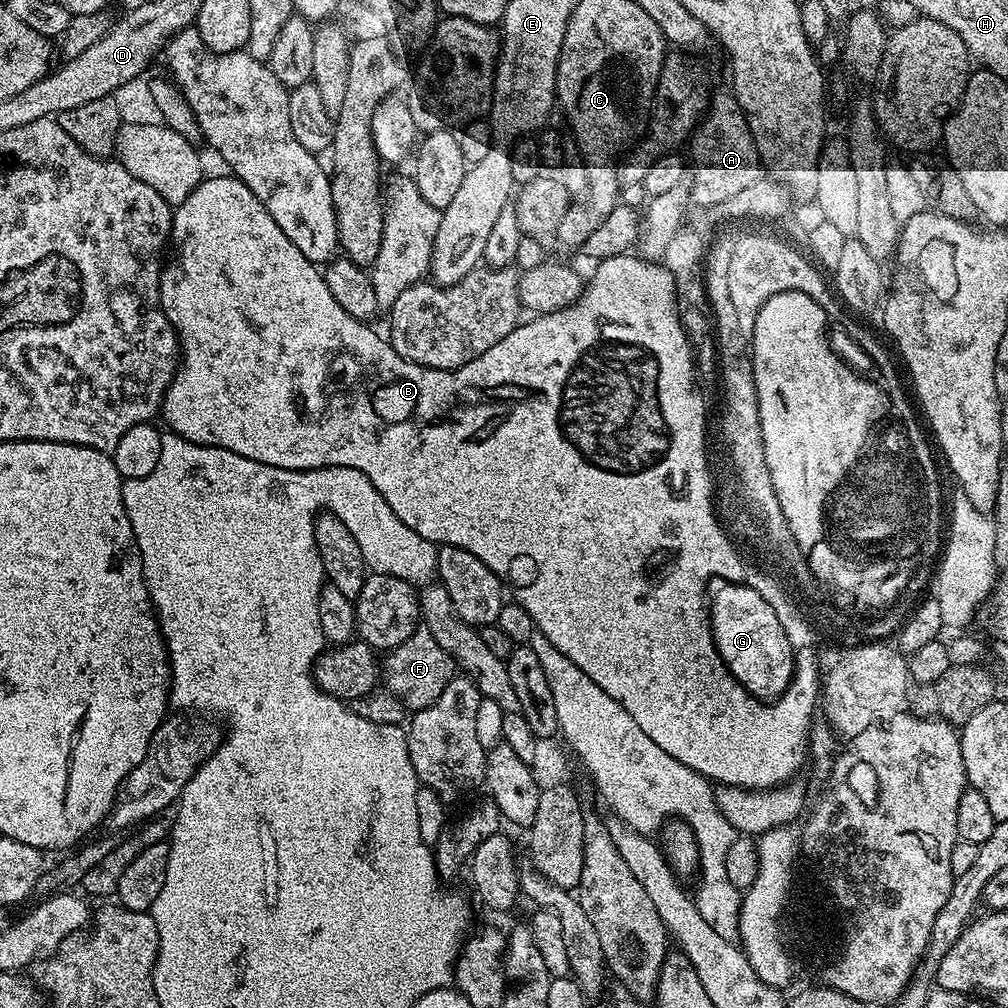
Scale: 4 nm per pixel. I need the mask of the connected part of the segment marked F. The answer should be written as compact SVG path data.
M418 626L402 646L391 649L388 656L382 660L382 684L388 691L393 692L405 709L417 710L430 706L442 694L447 684L457 675L456 661L434 642L434 634L423 626Z

